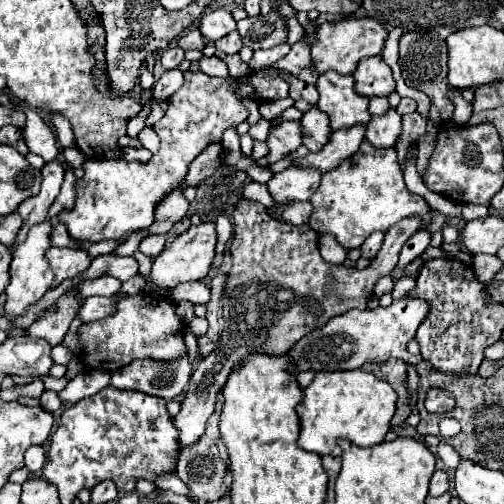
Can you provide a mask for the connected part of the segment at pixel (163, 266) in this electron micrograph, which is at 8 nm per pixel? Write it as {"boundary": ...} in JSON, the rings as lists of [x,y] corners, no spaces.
{"boundary":[[[202,222],[198,226],[190,226],[184,234],[180,234],[168,248],[164,248],[156,256],[152,264],[152,274],[148,280],[160,288],[174,288],[180,282],[202,280],[208,274],[212,260],[216,256],[216,242],[218,242],[218,234],[216,234],[214,222]]]}

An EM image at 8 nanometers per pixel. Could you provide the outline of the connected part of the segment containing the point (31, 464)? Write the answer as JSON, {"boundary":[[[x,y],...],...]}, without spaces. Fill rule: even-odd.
{"boundary":[[[30,446],[24,454],[24,460],[26,460],[26,468],[30,472],[40,472],[44,468],[44,462],[46,462],[44,448],[42,446]]]}

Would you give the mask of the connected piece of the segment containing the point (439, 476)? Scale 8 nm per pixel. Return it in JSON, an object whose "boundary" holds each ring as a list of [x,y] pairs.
{"boundary":[[[436,470],[436,472],[432,474],[428,494],[430,494],[430,496],[442,496],[442,494],[446,494],[446,492],[448,492],[448,478],[446,478],[446,474],[444,474],[442,470]]]}

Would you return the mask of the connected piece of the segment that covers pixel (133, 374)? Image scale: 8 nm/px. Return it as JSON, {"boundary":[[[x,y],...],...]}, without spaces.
{"boundary":[[[188,358],[166,364],[156,360],[134,360],[134,364],[112,372],[108,386],[118,390],[138,390],[172,400],[184,392],[190,376],[192,366],[188,364]]]}

